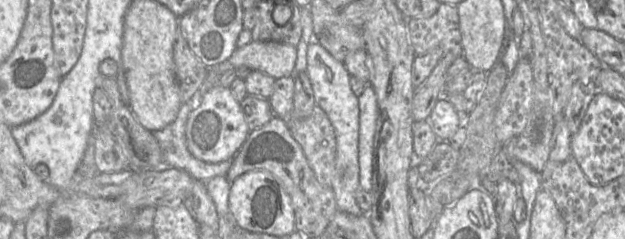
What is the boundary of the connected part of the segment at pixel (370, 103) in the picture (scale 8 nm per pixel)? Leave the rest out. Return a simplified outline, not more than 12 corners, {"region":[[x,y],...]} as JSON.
{"region":[[368,85],[359,98],[359,183],[372,190],[379,109]]}

